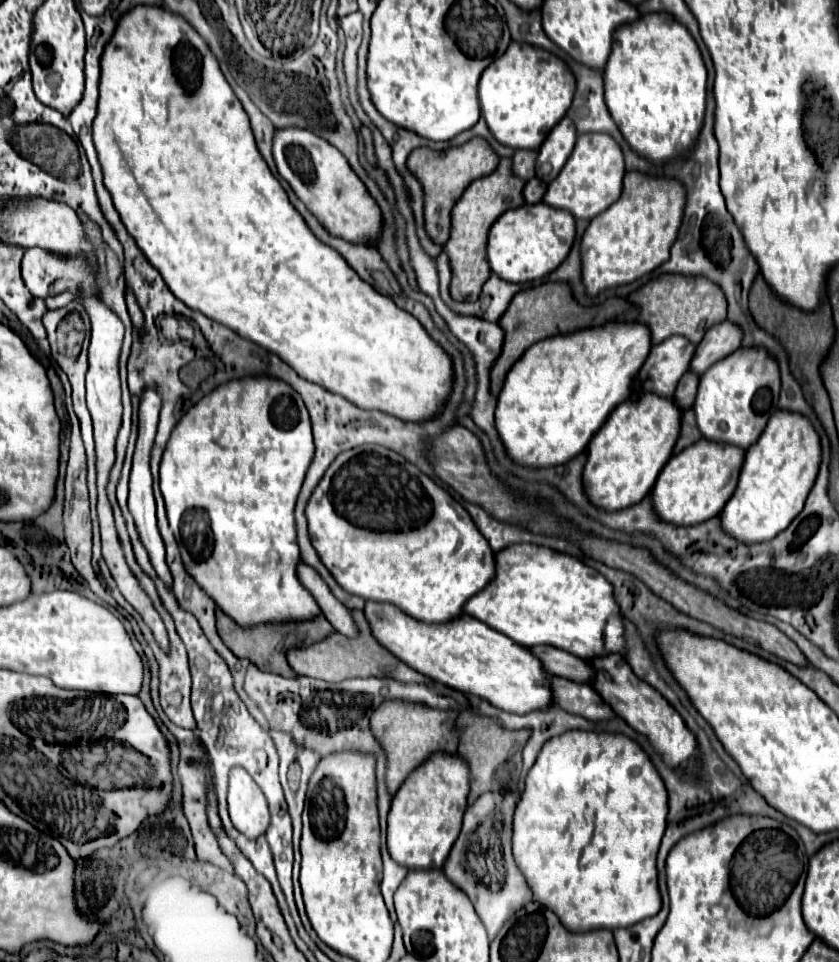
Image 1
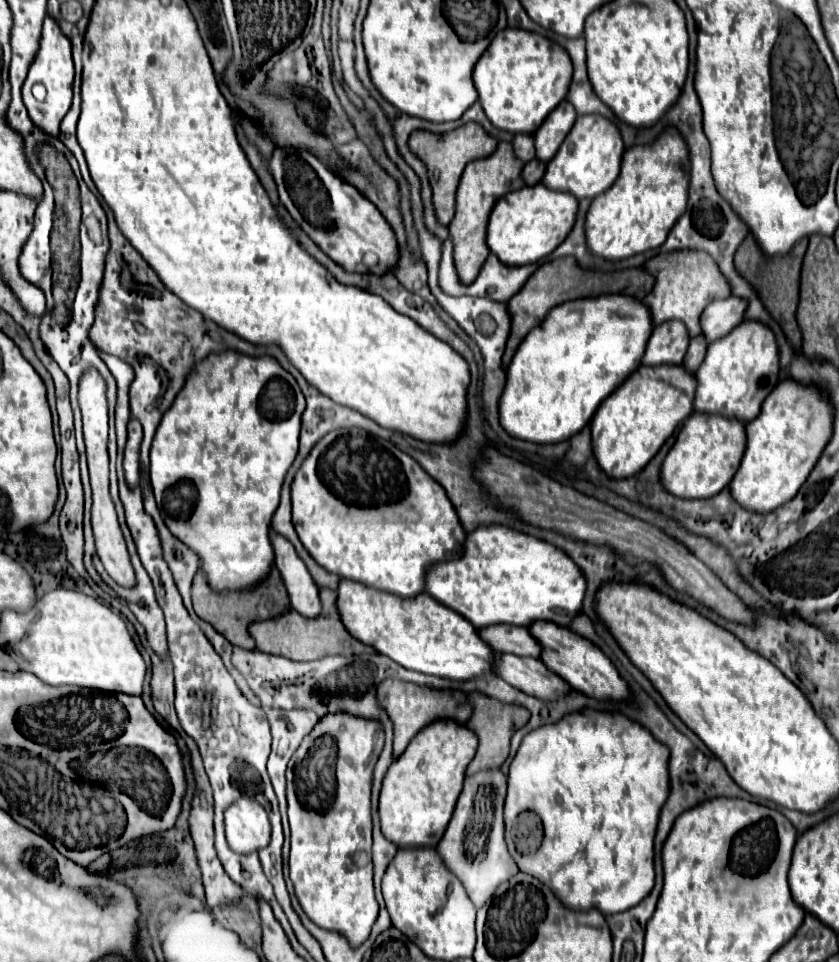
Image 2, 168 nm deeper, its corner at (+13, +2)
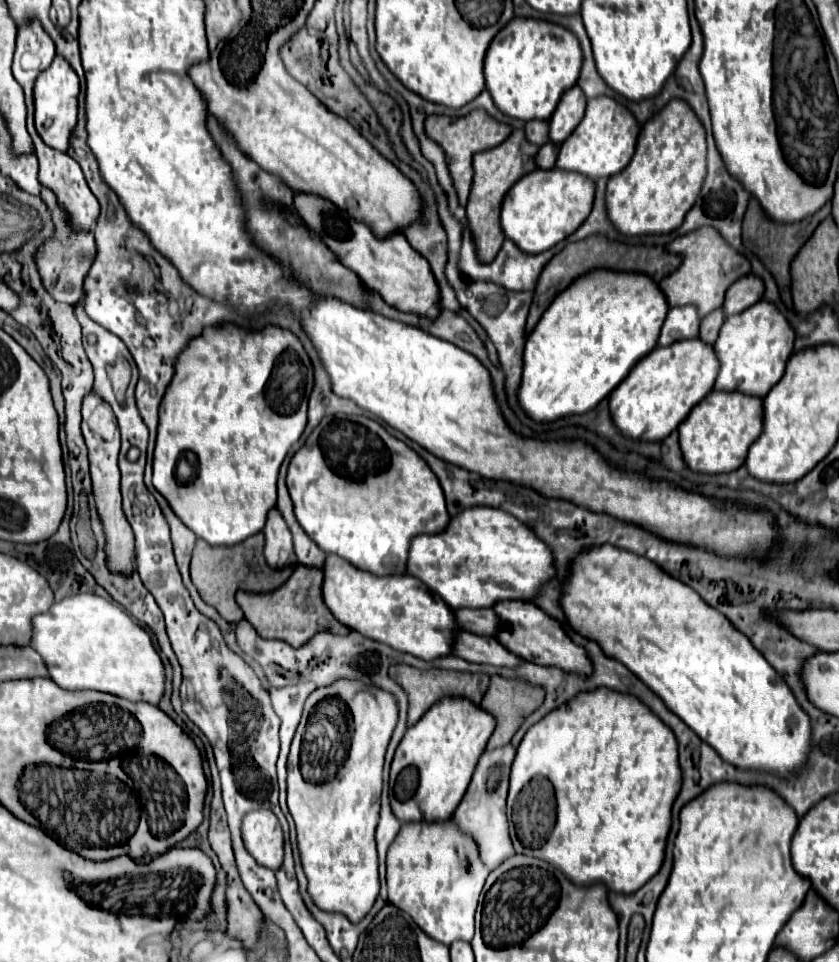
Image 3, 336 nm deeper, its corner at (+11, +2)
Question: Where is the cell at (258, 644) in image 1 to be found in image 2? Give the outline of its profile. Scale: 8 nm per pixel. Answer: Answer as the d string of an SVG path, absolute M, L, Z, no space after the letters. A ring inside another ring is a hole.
M276 566L270 568L270 574L260 584L256 584L256 588L248 588L244 592L212 592L202 568L198 568L194 582L192 582L192 604L194 604L194 612L202 620L210 622L232 644L242 646L242 648L254 648L254 640L248 634L248 624L256 622L256 620L278 616L280 612L288 610L290 598L288 598L286 586L284 586Z

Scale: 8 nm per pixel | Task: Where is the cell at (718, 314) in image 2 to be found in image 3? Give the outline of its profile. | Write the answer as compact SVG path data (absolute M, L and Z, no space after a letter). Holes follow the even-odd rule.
M750 274L750 276L744 276L742 280L736 280L726 292L726 298L722 304L724 316L728 318L728 316L744 312L752 304L760 302L762 294L764 294L764 284L760 278Z

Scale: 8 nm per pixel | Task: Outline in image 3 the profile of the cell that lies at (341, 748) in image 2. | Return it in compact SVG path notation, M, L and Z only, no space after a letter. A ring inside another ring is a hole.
M338 680L338 684L332 684L330 688L314 690L308 700L314 702L306 704L304 720L300 720L288 756L288 808L296 822L298 850L308 878L310 898L324 912L344 914L352 924L358 924L372 910L380 890L374 832L380 812L384 754L398 720L398 706L390 692L366 688L366 684L358 684L358 680ZM324 700L340 700L344 708L336 706L336 710L342 716L322 720L318 712L320 702Z

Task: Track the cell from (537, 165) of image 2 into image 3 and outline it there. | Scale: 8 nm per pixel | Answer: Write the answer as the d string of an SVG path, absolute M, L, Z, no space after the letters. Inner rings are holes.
M548 142L548 144L544 144L544 146L538 150L538 154L536 154L536 166L542 168L542 170L554 168L556 156L558 156L558 146L552 144L552 142Z

